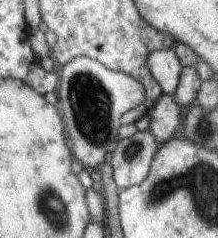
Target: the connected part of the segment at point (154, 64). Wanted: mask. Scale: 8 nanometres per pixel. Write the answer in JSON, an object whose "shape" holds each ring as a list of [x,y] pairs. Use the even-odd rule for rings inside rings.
{"shape":[[[174,49],[150,51],[146,63],[150,73],[157,79],[158,85],[161,85],[162,93],[174,97],[178,89],[178,79],[181,79],[180,71],[182,71],[177,51]]]}

